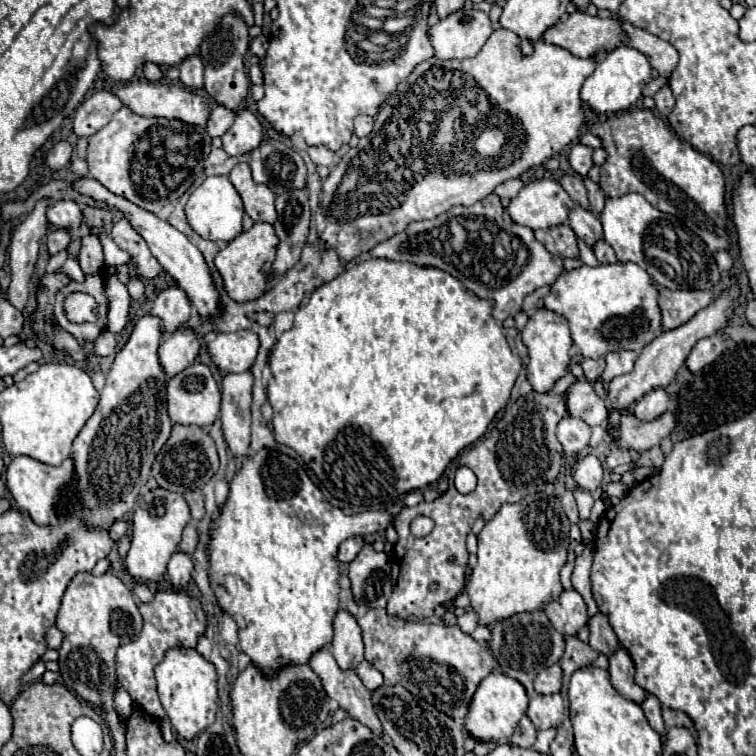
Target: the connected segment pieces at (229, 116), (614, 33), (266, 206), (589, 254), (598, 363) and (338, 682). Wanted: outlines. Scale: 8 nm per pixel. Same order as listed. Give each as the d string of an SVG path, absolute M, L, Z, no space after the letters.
M214 106L210 110L210 116L208 116L208 122L206 122L206 132L210 136L222 136L234 122L234 112L232 110L226 110L222 106Z
M576 10L554 24L554 28L548 28L542 40L562 46L578 58L588 58L590 54L600 56L620 46L624 42L624 34L618 20L588 16Z
M240 162L232 168L230 172L230 182L238 190L242 202L244 202L244 212L254 220L254 222L268 222L274 224L276 220L276 210L274 210L274 192L266 188L266 184L256 184L250 174L250 166L246 162Z
M578 240L578 250L580 250L580 258L582 258L584 264L588 264L588 266L596 266L596 264L598 264L598 260L596 260L592 248L586 246L584 240Z
M584 358L584 360L580 362L580 366L582 366L582 372L584 372L584 376L586 376L590 382L596 382L596 380L600 378L602 370L604 370L604 358L598 358L598 360Z
M320 648L318 652L314 652L308 664L320 676L326 694L332 700L336 700L338 706L348 712L348 716L360 720L370 730L376 730L378 734L382 734L382 726L374 712L370 692L360 682L356 670L338 668L328 648Z

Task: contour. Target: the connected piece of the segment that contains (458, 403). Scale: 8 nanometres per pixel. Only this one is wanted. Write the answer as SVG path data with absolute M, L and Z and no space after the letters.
M366 258L364 262L348 268L334 280L318 286L312 292L310 302L298 308L294 316L294 326L278 338L276 348L270 356L270 368L272 360L274 368L272 380L268 382L268 402L274 408L272 426L276 442L294 448L302 456L302 460L314 470L320 482L332 492L332 496L348 502L350 506L384 508L392 504L398 496L436 482L444 474L446 466L466 446L474 444L486 432L498 410L506 406L516 376L522 368L520 356L512 352L508 338L502 332L502 326L498 326L492 316L492 306L492 300L482 300L474 296L474 292L470 292L458 278L442 272L440 268L418 268L418 264L402 264L386 258Z

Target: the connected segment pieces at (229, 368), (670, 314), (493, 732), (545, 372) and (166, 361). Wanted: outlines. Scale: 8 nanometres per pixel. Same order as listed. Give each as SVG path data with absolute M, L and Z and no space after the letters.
M240 330L240 332L232 332L232 334L216 334L214 340L208 342L208 354L212 364L220 370L220 372L244 372L252 366L256 354L258 354L258 336L250 330Z
M660 290L660 308L662 308L662 326L664 330L678 328L686 324L696 312L706 308L712 302L712 292L702 290Z
M492 672L478 686L478 690L476 690L476 694L474 694L472 702L470 702L470 708L468 708L468 716L466 716L464 728L476 740L502 744L502 742L510 740L510 736L514 734L520 718L526 714L528 702L530 700L526 696L526 690L524 690L522 684L518 684L518 680L514 680L510 676L504 676L500 672Z
M538 308L534 314L528 316L528 322L524 326L524 330L520 332L528 352L530 352L530 360L528 360L528 380L534 386L536 392L544 394L550 392L554 382L558 378L562 378L568 370L568 362L570 362L570 346L572 346L572 338L570 338L570 330L568 330L568 322L564 316L558 316L556 312L550 312L546 308Z
M178 328L172 334L166 334L160 344L160 364L168 376L178 374L188 368L200 350L200 340L192 328Z

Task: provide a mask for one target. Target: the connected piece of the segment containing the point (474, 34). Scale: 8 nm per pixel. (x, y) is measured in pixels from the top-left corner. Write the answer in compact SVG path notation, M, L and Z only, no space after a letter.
M460 8L450 16L438 20L428 30L428 40L434 48L434 56L440 60L472 58L480 52L484 42L492 34L488 14L478 10Z

